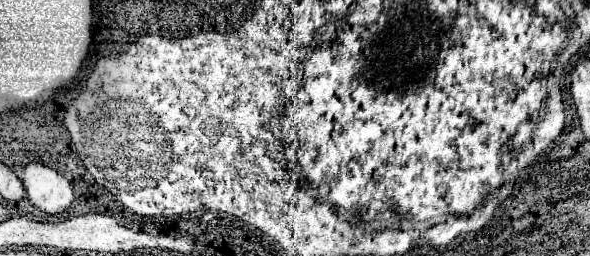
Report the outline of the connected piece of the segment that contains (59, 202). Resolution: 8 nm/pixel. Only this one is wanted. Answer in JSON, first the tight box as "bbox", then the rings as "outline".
{"bbox":[23,162,73,214],"outline":[[[39,162],[27,164],[23,186],[31,204],[47,214],[65,212],[73,202],[73,184],[53,168]]]}

